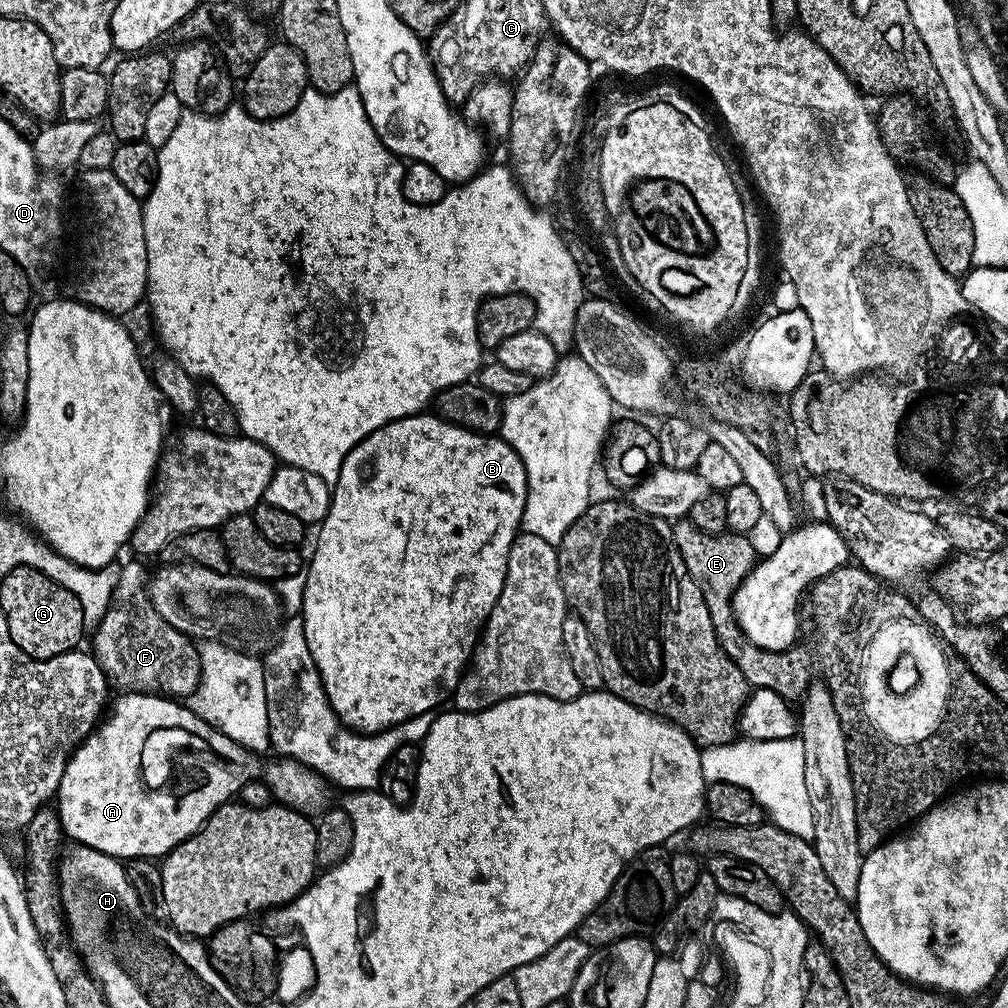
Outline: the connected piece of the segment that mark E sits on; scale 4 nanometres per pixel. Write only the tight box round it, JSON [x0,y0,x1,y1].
[672,518,758,664]

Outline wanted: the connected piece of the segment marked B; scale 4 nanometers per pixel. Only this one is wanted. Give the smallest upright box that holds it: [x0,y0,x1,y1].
[302,415,528,732]

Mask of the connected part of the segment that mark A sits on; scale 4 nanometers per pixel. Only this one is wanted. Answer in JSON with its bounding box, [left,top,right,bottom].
[54,692,264,862]

